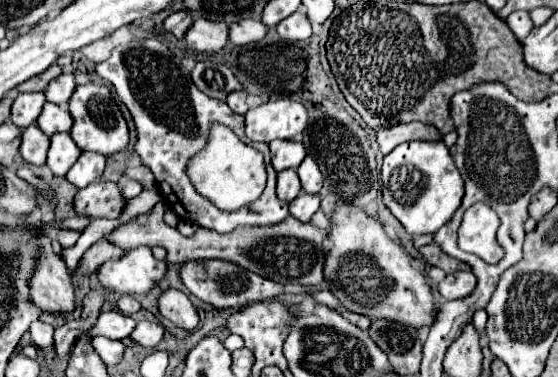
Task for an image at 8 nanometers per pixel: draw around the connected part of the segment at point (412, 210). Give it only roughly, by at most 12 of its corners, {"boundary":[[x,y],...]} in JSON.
{"boundary":[[443,142],[385,156],[383,202],[411,236],[435,234],[461,204]]}

